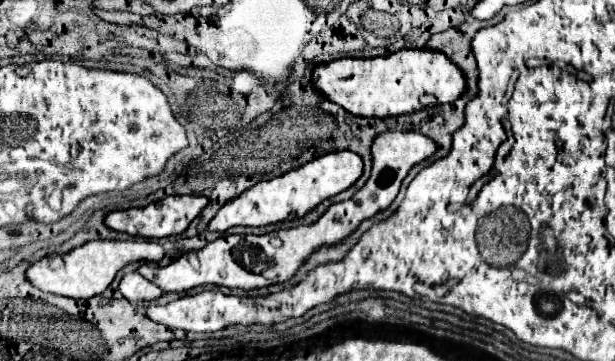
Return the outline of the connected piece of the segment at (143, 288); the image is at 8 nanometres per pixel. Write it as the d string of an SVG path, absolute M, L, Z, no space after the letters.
M138 272L124 274L124 278L120 282L120 292L122 292L124 298L138 298L138 300L144 300L144 302L152 302L152 300L162 296L162 290L156 284L148 282Z

